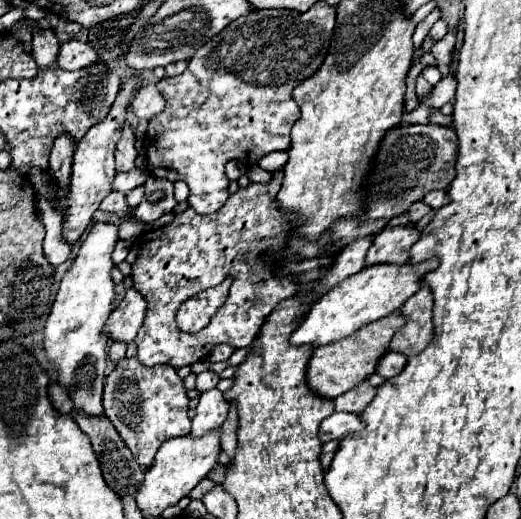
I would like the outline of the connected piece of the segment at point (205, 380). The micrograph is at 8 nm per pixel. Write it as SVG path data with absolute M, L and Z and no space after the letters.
M206 370L206 372L202 372L202 374L198 374L198 376L196 376L196 390L198 390L198 392L212 390L212 388L216 388L218 380L220 380L220 376L218 376L218 374L214 374L214 372Z

